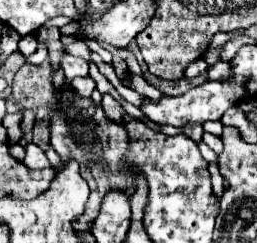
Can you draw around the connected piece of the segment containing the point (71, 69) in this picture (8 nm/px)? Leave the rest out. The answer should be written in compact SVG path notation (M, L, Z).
M64 55L62 57L62 69L68 81L72 81L74 77L88 77L88 63L84 59L72 57L72 55Z

